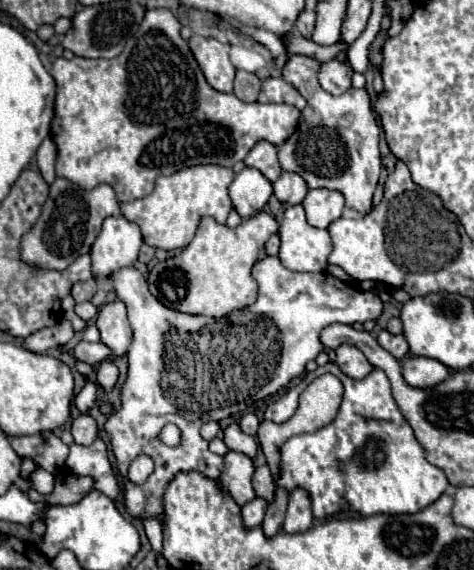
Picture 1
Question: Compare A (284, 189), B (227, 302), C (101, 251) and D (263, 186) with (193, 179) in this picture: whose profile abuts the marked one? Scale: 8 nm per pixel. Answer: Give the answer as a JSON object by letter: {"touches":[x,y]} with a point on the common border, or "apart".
{"A":"apart","B":{"touches":[196,230]},"C":{"touches":[135,224]},"D":{"touches":[228,191]}}

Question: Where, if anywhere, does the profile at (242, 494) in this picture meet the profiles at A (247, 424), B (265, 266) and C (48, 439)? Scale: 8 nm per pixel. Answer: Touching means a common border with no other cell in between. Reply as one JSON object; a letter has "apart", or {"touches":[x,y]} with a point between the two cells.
{"A":"apart","B":{"touches":[222,470]},"C":"apart"}

